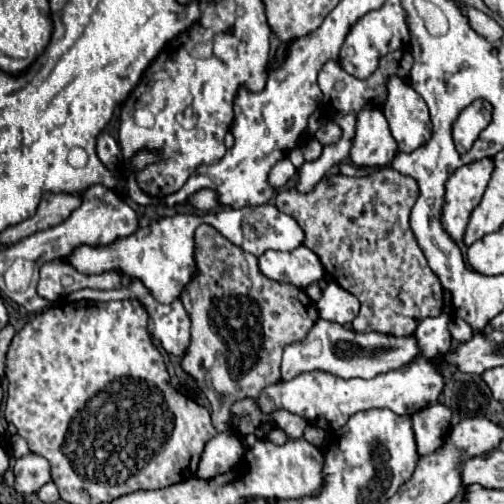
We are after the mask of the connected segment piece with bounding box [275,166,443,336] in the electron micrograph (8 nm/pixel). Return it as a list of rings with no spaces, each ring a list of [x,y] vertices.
[[[391,166],[359,178],[331,174],[307,194],[301,194],[297,188],[289,188],[275,196],[275,206],[295,218],[305,230],[303,244],[319,256],[325,272],[361,302],[361,312],[353,320],[353,330],[359,334],[381,332],[391,336],[411,336],[423,318],[439,316],[443,310],[443,288],[439,278],[427,266],[427,260],[409,226],[409,212],[417,196],[419,188],[415,180],[395,172]]]

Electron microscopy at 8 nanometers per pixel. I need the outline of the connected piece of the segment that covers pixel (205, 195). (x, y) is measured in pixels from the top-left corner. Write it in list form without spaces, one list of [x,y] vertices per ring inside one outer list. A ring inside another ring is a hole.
[[[203,190],[203,192],[197,192],[193,198],[191,198],[191,206],[195,206],[197,210],[203,210],[203,212],[209,212],[213,208],[217,208],[217,200],[215,200],[215,192],[211,190]]]

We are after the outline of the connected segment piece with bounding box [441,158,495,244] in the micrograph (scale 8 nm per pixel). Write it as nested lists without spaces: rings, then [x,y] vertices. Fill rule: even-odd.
[[[483,158],[455,170],[447,180],[445,202],[441,210],[441,226],[453,242],[461,244],[469,216],[473,208],[481,202],[493,170],[493,160]]]

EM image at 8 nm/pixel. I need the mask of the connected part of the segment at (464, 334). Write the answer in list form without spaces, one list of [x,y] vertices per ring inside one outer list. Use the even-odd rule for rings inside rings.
[[[458,316],[454,317],[453,320],[450,320],[448,328],[451,328],[451,336],[453,336],[453,340],[459,342],[459,344],[469,342],[469,340],[473,338],[473,332],[471,332],[469,324],[463,322],[463,320],[459,320]]]

